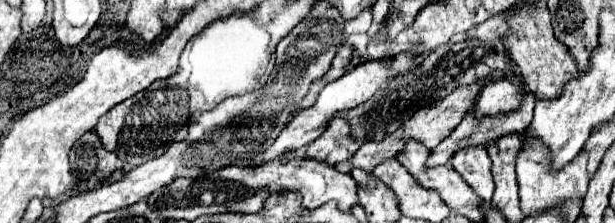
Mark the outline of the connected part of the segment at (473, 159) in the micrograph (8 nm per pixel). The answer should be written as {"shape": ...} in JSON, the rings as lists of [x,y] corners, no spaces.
{"shape":[[[464,147],[452,155],[452,167],[464,177],[464,181],[476,191],[476,195],[490,203],[494,193],[494,179],[490,173],[490,157],[486,147]]]}

